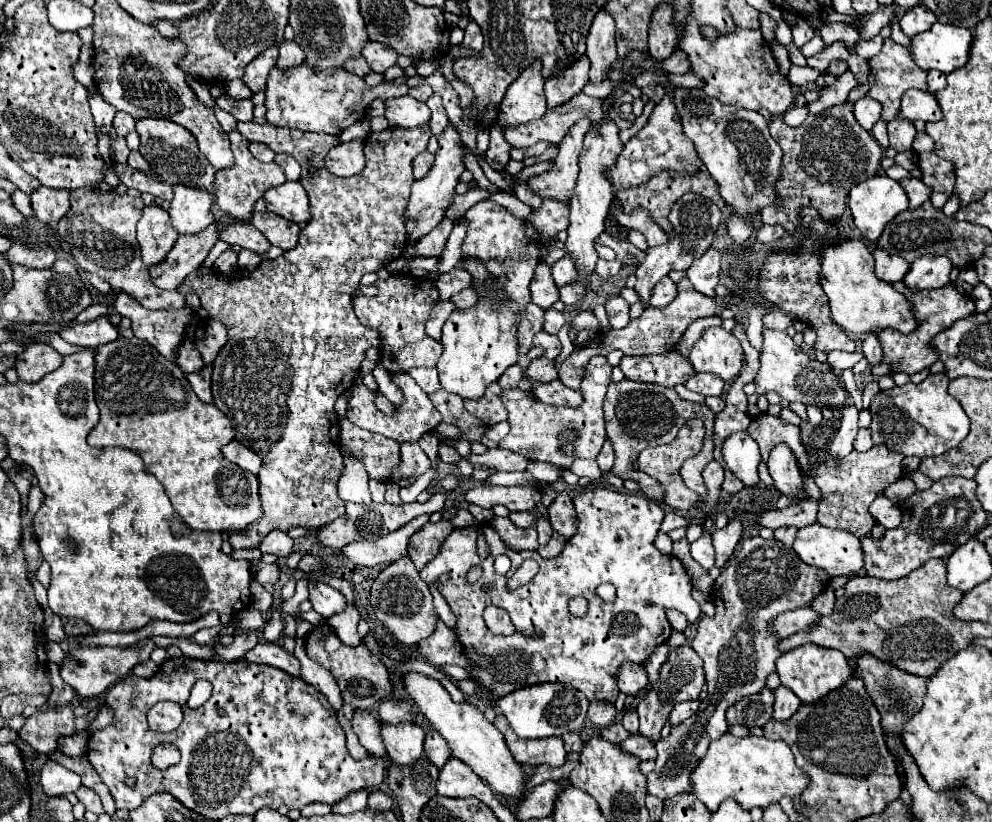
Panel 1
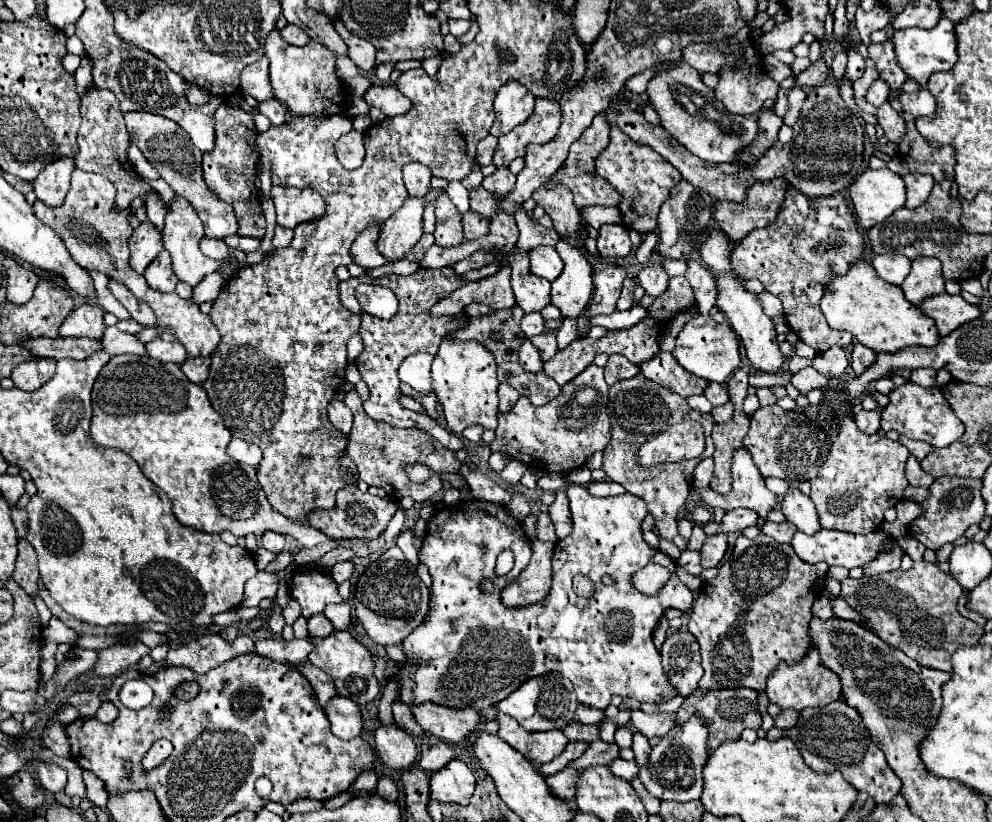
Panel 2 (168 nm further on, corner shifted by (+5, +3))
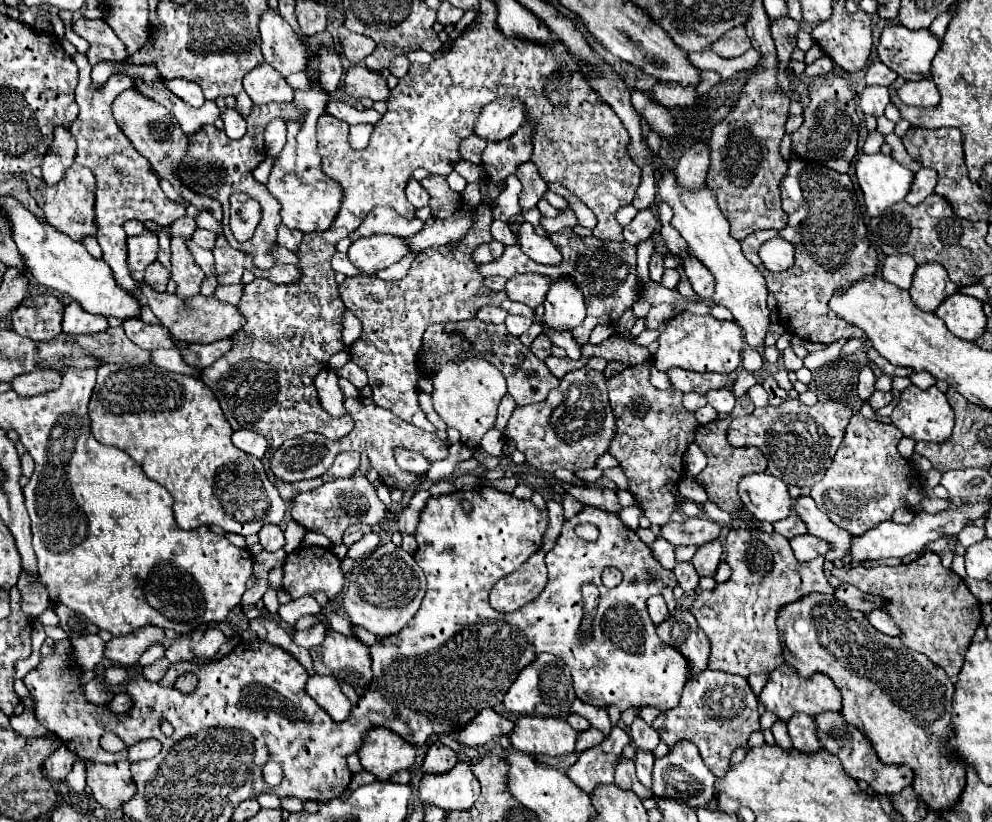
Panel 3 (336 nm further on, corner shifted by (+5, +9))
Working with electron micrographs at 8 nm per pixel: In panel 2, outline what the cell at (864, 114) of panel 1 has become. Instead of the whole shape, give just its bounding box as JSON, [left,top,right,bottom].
[865,79,889,107]

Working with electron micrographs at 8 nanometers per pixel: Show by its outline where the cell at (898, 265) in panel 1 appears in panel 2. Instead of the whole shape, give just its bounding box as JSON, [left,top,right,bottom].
[873,255,911,285]

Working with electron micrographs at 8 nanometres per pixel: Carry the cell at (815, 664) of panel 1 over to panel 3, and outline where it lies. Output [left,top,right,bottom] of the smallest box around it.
[757,663,841,723]

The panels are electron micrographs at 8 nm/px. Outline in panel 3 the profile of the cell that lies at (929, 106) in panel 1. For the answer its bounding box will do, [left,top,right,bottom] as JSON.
[897,79,939,107]

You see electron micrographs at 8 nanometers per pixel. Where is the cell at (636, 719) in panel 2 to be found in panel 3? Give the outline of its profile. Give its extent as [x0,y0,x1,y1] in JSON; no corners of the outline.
[631,719,659,751]

